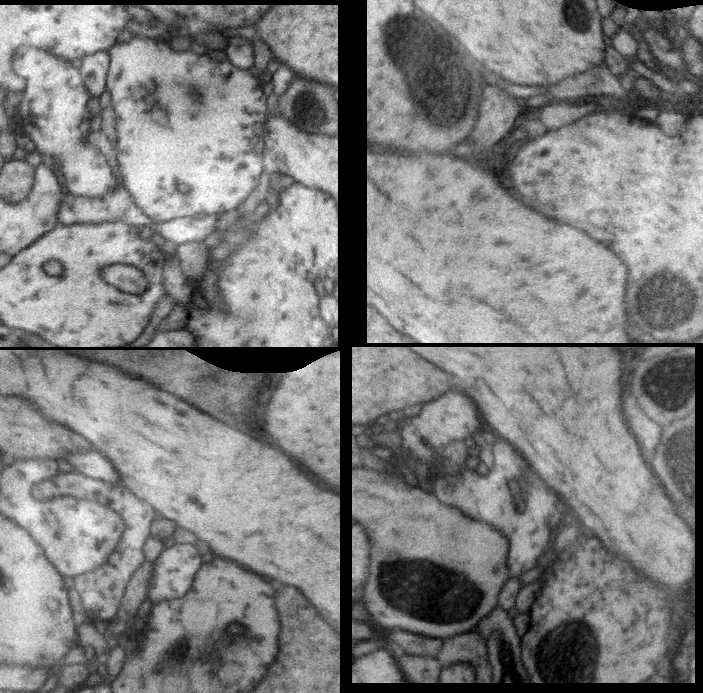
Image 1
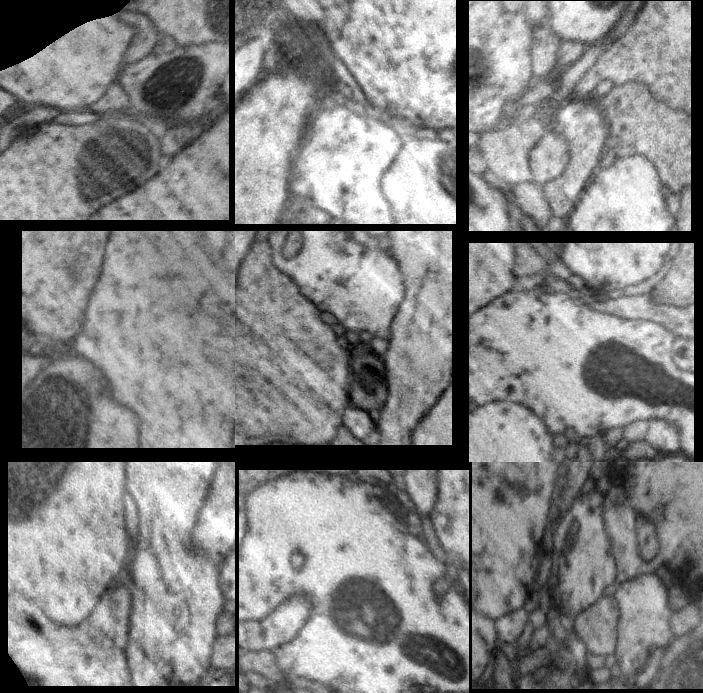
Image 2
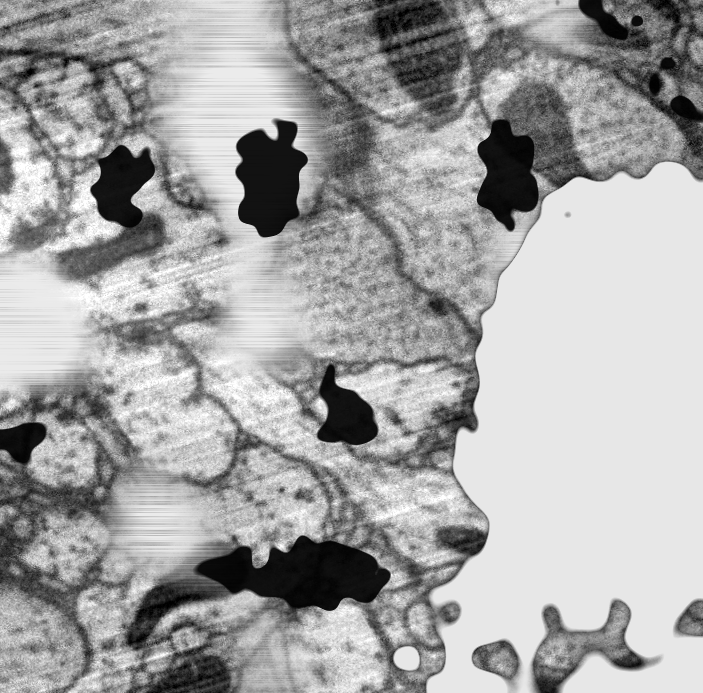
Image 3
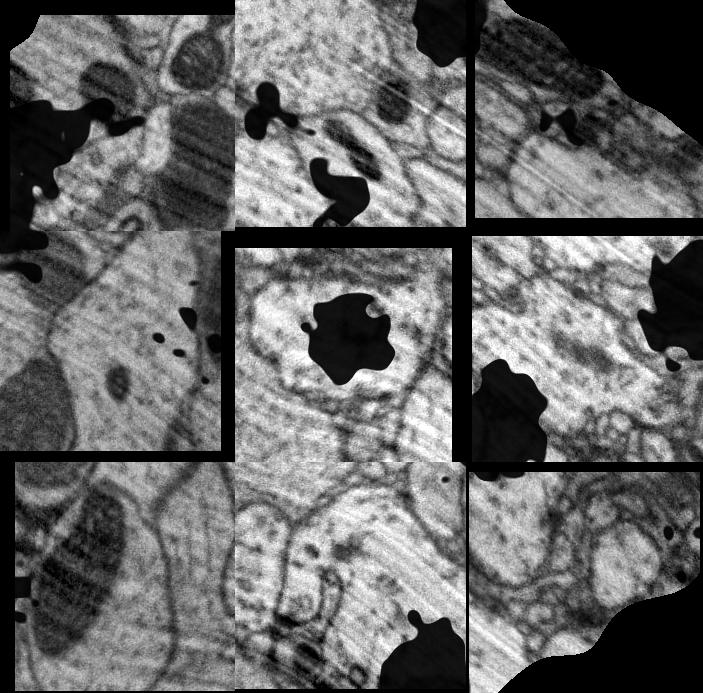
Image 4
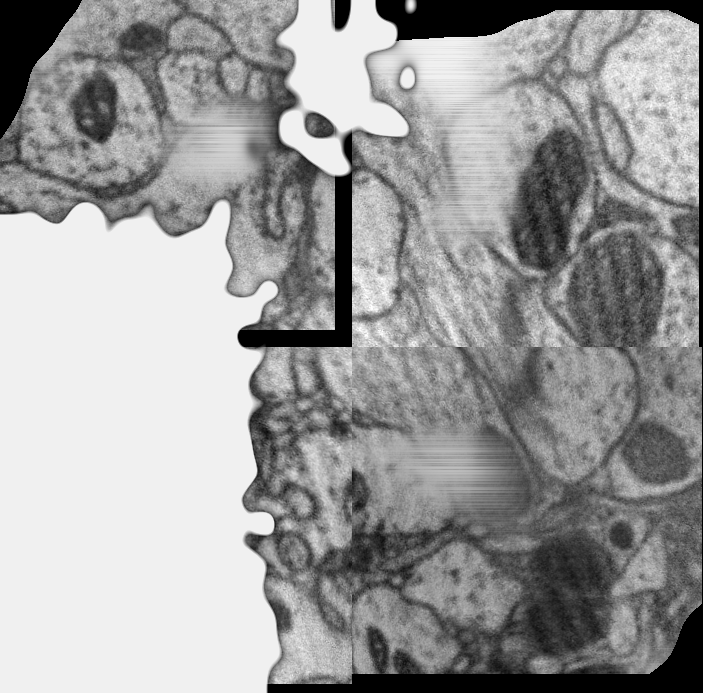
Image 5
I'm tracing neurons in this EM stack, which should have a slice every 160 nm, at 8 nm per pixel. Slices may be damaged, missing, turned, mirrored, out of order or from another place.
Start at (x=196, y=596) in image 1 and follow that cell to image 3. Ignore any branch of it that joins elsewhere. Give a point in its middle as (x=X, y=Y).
(x=129, y=254)

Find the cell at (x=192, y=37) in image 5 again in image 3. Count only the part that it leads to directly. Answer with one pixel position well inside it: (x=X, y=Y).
(x=10, y=68)

